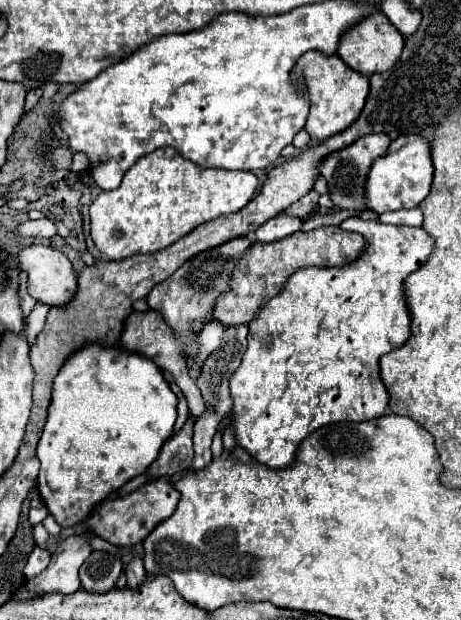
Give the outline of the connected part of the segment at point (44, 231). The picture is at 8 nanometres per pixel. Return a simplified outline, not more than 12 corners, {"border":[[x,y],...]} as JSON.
{"border":[[48,217],[26,221],[16,229],[22,237],[50,239],[56,227]]}

